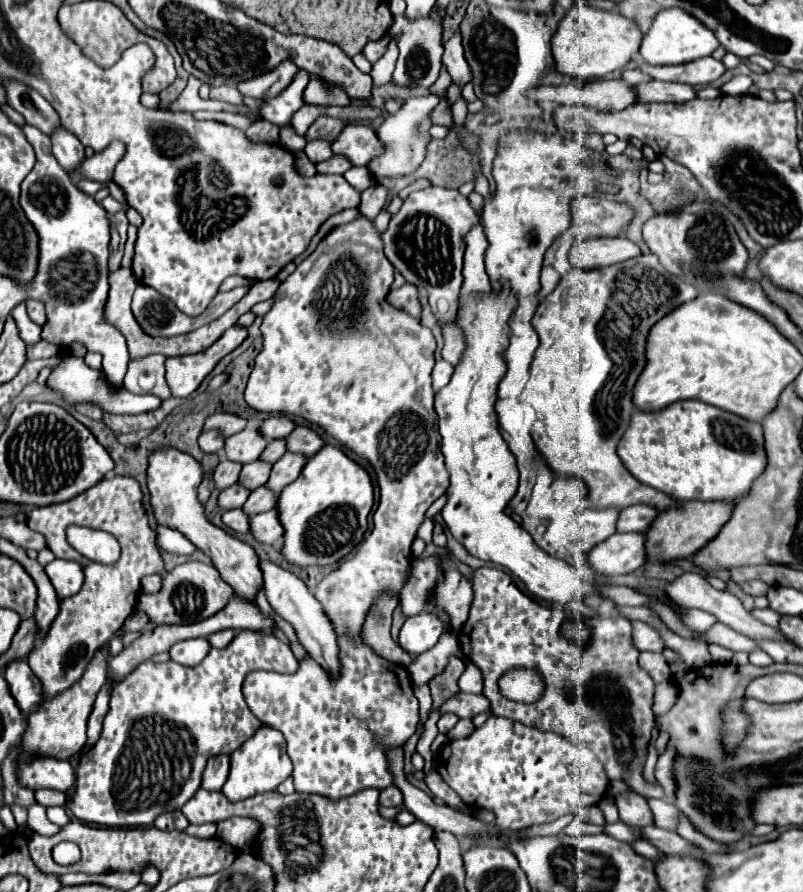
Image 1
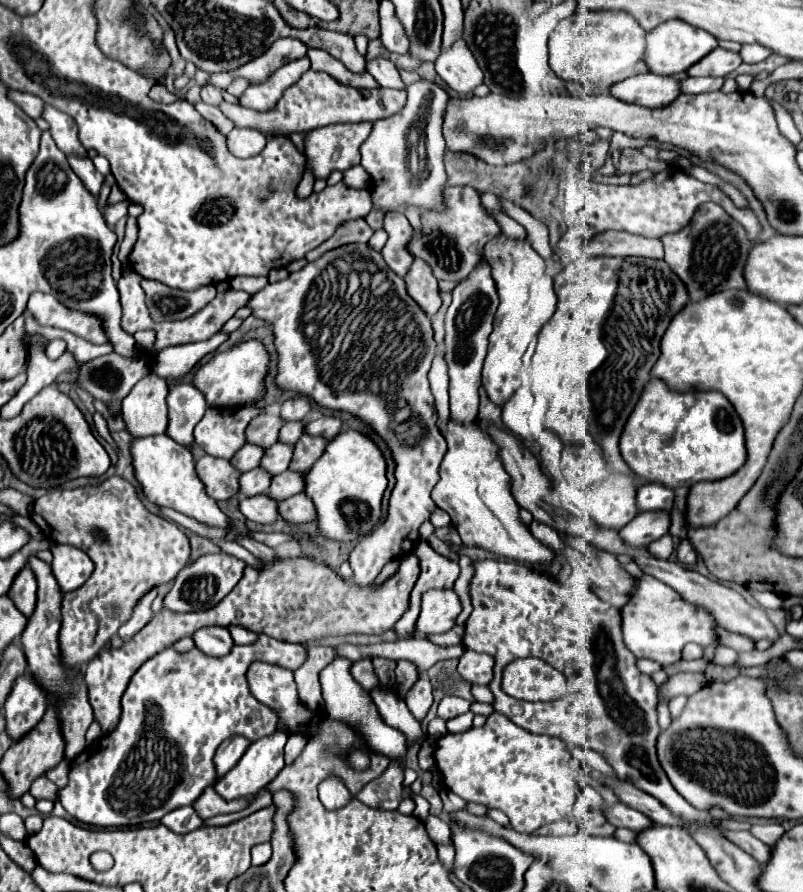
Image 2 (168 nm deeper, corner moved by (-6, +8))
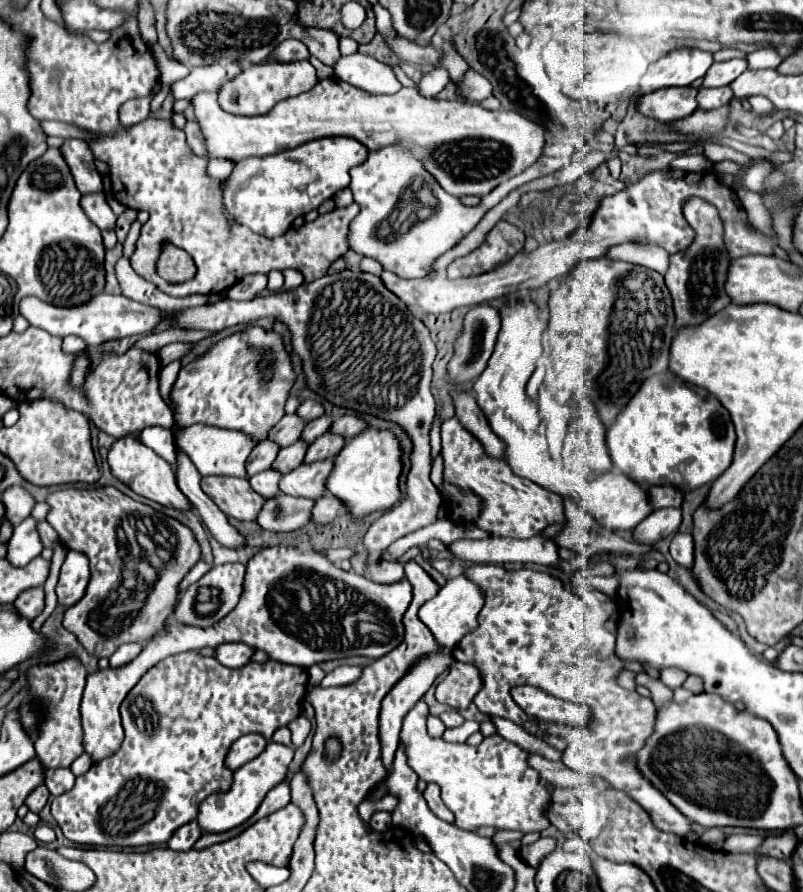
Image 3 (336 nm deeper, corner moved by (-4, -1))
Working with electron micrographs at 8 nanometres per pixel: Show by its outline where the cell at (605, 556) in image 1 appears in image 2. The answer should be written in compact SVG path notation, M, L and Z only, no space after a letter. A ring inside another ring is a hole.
M640 512L632 522L628 522L620 536L636 546L648 546L650 542L668 534L670 512Z

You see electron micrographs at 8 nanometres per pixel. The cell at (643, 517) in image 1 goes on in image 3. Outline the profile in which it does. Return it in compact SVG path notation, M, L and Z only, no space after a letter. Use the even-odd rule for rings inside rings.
M662 485L662 487L650 487L648 499L652 509L666 509L666 507L680 507L682 505L682 491Z

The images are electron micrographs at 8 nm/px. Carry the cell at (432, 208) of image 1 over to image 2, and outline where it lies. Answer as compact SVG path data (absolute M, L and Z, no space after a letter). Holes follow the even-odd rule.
M450 186L444 190L446 210L424 212L422 230L410 240L412 256L420 256L432 264L438 280L464 280L474 266L484 258L484 246L500 234L500 224L486 212L480 202L480 192L468 186Z

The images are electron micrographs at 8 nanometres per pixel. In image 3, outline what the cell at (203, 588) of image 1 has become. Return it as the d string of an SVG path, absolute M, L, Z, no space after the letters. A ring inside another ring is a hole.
M226 563L212 567L198 583L190 585L178 599L178 605L174 609L174 617L180 623L186 625L198 625L198 627L210 627L218 623L222 617L226 617L238 603L242 593L242 579L245 575L245 566L242 563Z

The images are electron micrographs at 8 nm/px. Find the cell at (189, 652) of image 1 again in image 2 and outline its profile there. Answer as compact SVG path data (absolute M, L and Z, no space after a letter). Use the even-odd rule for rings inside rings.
M202 628L194 636L196 646L212 656L226 656L234 648L234 640L228 628Z

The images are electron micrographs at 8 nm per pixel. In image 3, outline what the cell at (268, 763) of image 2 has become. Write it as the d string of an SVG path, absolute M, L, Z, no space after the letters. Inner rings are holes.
M268 741L264 753L260 753L256 759L252 759L250 763L246 763L244 767L240 767L238 771L234 771L234 781L232 781L230 791L226 791L226 793L214 793L214 795L210 795L210 797L206 797L202 801L200 813L198 813L198 825L202 827L202 831L222 833L222 831L228 831L232 827L242 825L248 817L252 817L254 811L260 807L262 799L266 797L266 793L274 785L278 785L280 781L284 781L292 757L294 757L294 749L292 747Z

